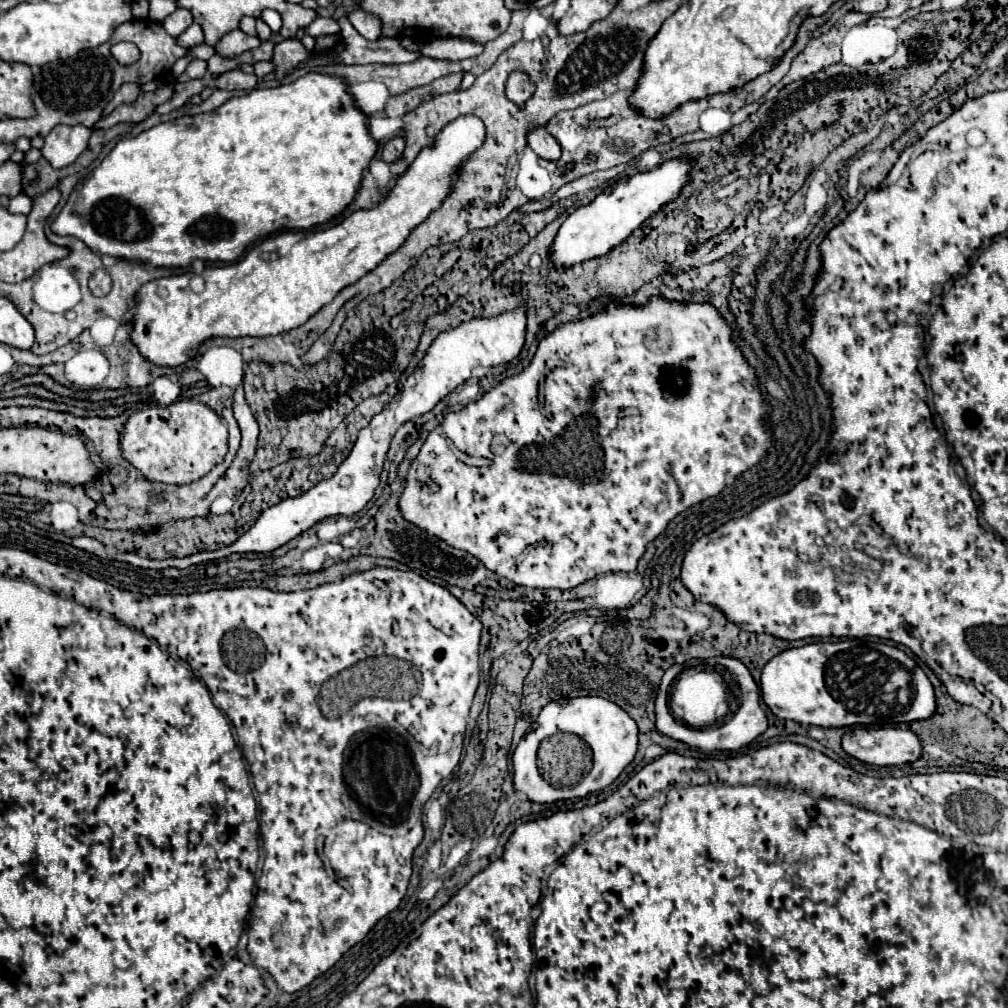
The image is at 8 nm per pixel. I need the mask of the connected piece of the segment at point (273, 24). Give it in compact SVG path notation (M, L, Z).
M265 9L265 11L261 13L261 19L263 19L275 33L279 31L279 27L281 27L281 17L279 17L277 11L273 11L273 9Z

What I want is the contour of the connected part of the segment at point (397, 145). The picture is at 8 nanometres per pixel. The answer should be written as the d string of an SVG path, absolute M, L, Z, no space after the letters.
M401 137L391 139L391 141L383 147L383 151L381 151L381 159L387 161L387 163L395 163L397 159L401 159L403 149L405 149L405 139L401 139Z

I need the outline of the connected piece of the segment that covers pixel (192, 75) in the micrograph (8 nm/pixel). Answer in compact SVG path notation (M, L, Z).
M193 59L193 63L189 63L187 67L187 77L189 79L197 79L197 77L203 77L207 73L207 63L201 61L201 59Z

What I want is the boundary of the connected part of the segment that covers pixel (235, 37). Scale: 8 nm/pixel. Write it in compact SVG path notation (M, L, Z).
M239 29L235 31L229 31L219 43L217 43L217 53L223 55L223 57L235 57L235 55L241 55L243 51L251 51L259 47L259 39L257 37L251 37Z

